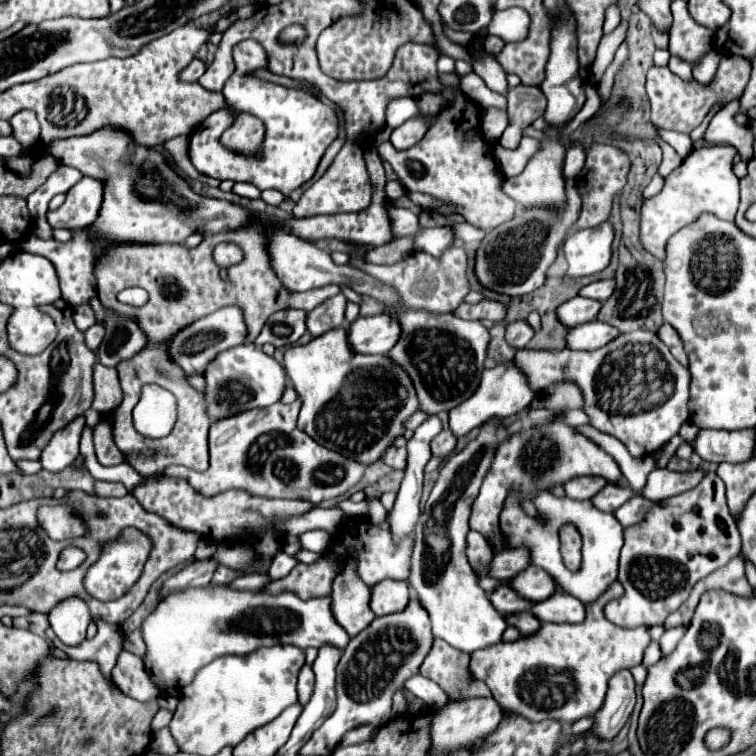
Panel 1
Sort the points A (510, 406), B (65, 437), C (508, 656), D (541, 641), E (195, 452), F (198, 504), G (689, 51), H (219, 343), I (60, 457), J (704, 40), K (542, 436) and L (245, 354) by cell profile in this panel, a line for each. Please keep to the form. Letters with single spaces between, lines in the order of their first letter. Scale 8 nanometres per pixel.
A
B I
C D
E
F
G J
H
K
L

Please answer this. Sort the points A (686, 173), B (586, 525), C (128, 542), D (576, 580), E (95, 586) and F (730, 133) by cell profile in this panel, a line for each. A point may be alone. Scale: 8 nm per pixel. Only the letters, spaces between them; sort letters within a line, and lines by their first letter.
A
B D
C E
F

